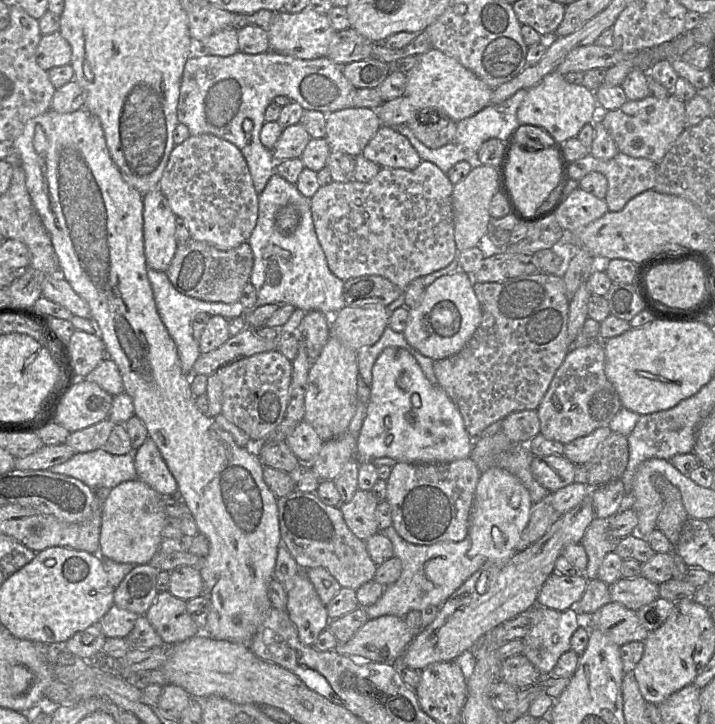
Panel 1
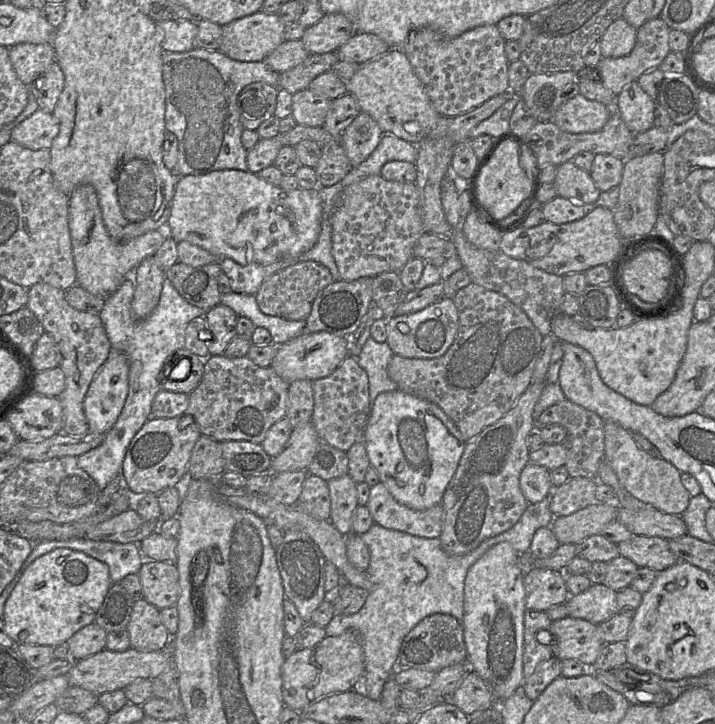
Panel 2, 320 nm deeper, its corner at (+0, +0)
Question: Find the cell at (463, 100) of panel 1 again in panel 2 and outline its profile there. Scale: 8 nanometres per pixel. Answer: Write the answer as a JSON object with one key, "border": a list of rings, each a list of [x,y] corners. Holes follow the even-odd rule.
{"border":[[[391,48],[360,65],[354,76],[346,81],[346,88],[347,93],[356,99],[361,112],[369,114],[384,134],[393,134],[412,144],[426,139],[440,115],[433,108],[404,51]]]}

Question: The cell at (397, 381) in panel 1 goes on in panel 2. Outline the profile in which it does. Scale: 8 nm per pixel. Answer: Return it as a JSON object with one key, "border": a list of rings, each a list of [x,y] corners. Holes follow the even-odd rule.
{"border":[[[400,390],[382,392],[377,396],[363,440],[370,466],[376,469],[380,482],[397,502],[418,511],[441,504],[466,445],[442,409]]]}

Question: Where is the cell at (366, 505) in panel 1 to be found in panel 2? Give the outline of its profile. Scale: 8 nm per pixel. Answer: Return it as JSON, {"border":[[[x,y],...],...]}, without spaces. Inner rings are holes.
{"border":[[[345,474],[327,481],[327,484],[330,492],[331,523],[345,536],[355,534],[352,530],[352,517],[359,505],[357,483],[349,474]]]}

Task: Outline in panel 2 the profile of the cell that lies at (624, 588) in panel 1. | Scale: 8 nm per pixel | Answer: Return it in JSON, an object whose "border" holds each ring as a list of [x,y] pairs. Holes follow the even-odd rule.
{"border":[[[592,584],[577,595],[570,595],[565,605],[568,616],[598,625],[618,614],[616,591],[605,584]]]}

